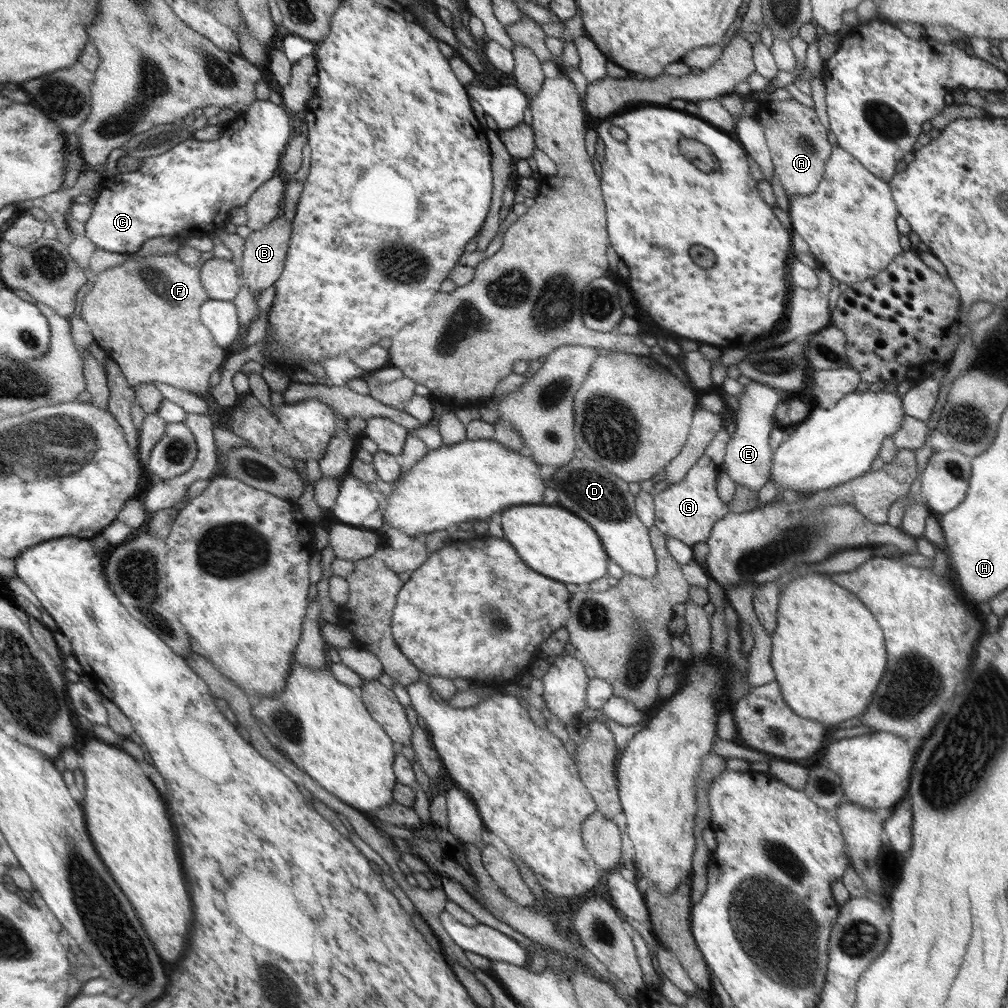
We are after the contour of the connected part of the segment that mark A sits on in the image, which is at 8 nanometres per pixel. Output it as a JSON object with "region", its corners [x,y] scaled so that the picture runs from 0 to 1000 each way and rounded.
{"region":[[[787,98],[759,100],[755,101],[755,106],[751,109],[749,117],[751,121],[753,121],[753,125],[757,128],[768,172],[775,180],[781,194],[795,194],[807,191],[816,177],[819,160],[822,159],[824,153],[824,143],[820,140],[820,137],[818,137],[818,127],[813,123],[813,119],[811,119],[809,111],[807,111],[807,107],[801,107]]]}

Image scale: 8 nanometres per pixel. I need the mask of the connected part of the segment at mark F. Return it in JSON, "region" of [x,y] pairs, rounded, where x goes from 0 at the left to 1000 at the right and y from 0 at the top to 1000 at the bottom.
{"region":[[[166,250],[164,253],[148,255],[136,255],[134,252],[131,252],[130,256],[129,251],[126,253],[128,257],[121,263],[103,268],[91,275],[90,278],[93,284],[88,291],[84,293],[81,300],[79,310],[91,325],[94,337],[113,358],[116,358],[120,369],[124,371],[126,379],[131,383],[132,387],[137,381],[162,379],[162,381],[168,381],[168,383],[173,383],[174,385],[178,385],[178,387],[186,387],[186,389],[193,391],[195,391],[195,389],[203,389],[203,387],[209,385],[207,382],[208,371],[217,365],[217,361],[221,359],[221,347],[219,347],[217,342],[213,343],[211,332],[208,330],[208,327],[205,327],[204,323],[201,323],[199,318],[199,304],[206,296],[203,296],[204,287],[199,286],[198,268],[195,268],[195,266],[188,266],[188,263],[178,258],[177,254],[174,254],[172,251],[169,253]]]}

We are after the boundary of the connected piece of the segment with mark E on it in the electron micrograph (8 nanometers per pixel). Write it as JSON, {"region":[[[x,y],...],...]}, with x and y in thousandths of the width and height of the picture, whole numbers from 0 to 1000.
{"region":[[[748,379],[747,381],[741,381],[738,383],[739,390],[733,394],[733,407],[729,408],[729,429],[727,434],[721,439],[720,453],[717,458],[719,462],[719,469],[723,472],[723,475],[728,478],[728,481],[737,482],[739,486],[743,488],[753,487],[763,475],[763,466],[765,463],[765,454],[768,447],[763,442],[763,430],[765,422],[769,421],[768,407],[771,400],[775,398],[770,392],[771,386],[767,386],[759,381]]]}

